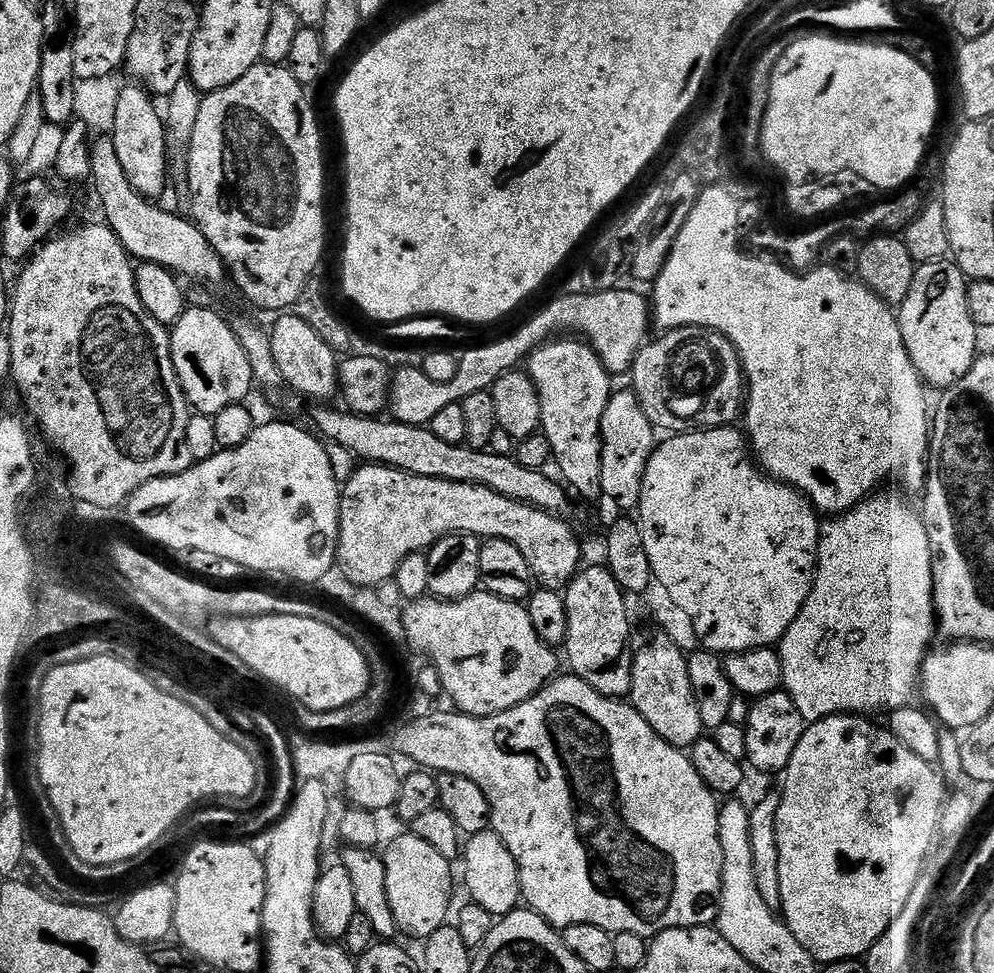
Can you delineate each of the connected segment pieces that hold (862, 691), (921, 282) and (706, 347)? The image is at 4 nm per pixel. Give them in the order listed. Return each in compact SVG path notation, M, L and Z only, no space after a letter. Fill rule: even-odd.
M877 491L865 498L860 504L855 504L849 512L833 515L823 521L820 530L820 545L816 551L816 577L812 580L812 589L798 614L798 618L786 630L786 634L780 639L778 651L782 662L783 691L798 706L805 722L821 720L823 716L838 716L841 714L872 714L868 712L880 712L883 708L893 710L911 705L918 696L920 682L920 670L924 667L924 658L930 651L933 643L932 631L938 628L936 606L932 603L932 547L930 538L926 534L924 517L908 505L904 496L896 492Z
M951 259L935 260L917 267L910 294L898 305L902 340L910 354L910 362L918 370L925 385L943 390L958 382L976 361L976 323L970 318L968 286L962 269Z
M685 326L665 331L661 336L664 337L653 344L651 342L644 344L630 369L630 377L632 376L630 388L639 398L646 418L650 418L652 425L661 429L672 428L668 430L676 434L735 425L743 417L746 407L744 368L740 365L736 347L721 332L715 332L713 328Z

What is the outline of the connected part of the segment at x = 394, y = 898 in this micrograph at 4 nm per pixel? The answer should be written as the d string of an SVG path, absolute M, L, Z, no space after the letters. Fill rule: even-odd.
M415 834L400 836L396 848L382 856L386 866L386 894L390 898L390 910L394 910L394 922L401 933L408 936L432 936L439 928L445 927L448 907L452 904L452 868L449 857L436 844L426 842Z

